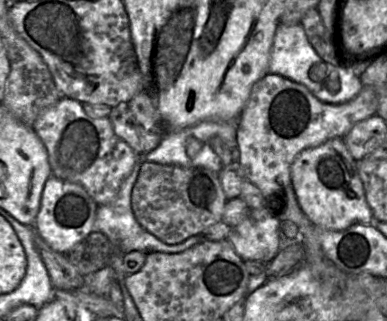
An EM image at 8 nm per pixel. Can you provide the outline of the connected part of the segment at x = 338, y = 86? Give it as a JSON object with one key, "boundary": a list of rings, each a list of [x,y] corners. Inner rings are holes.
{"boundary":[[[280,24],[277,27],[273,46],[270,54],[268,73],[278,74],[294,82],[304,85],[321,102],[330,104],[341,104],[355,98],[363,88],[360,77],[355,75],[351,67],[342,67],[333,65],[324,61],[310,44],[306,33],[301,24],[285,25]]]}

